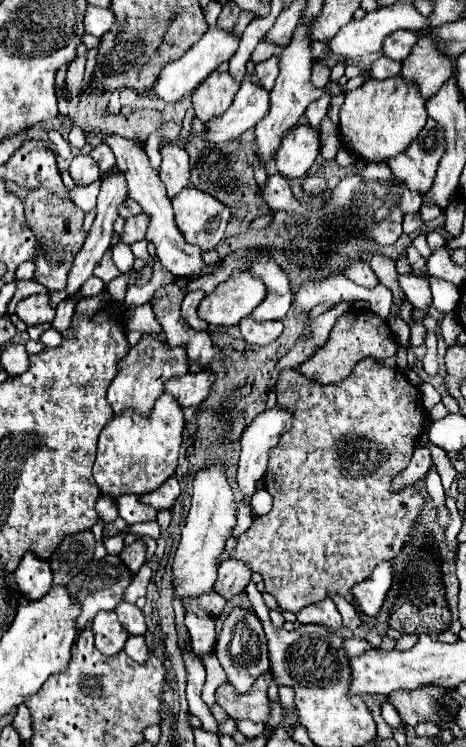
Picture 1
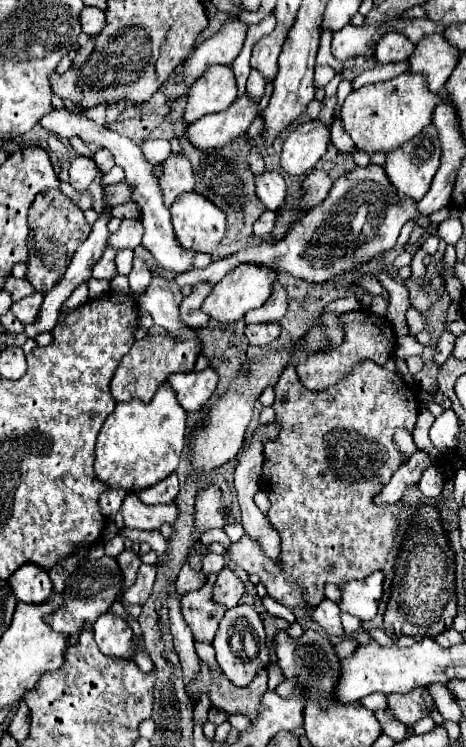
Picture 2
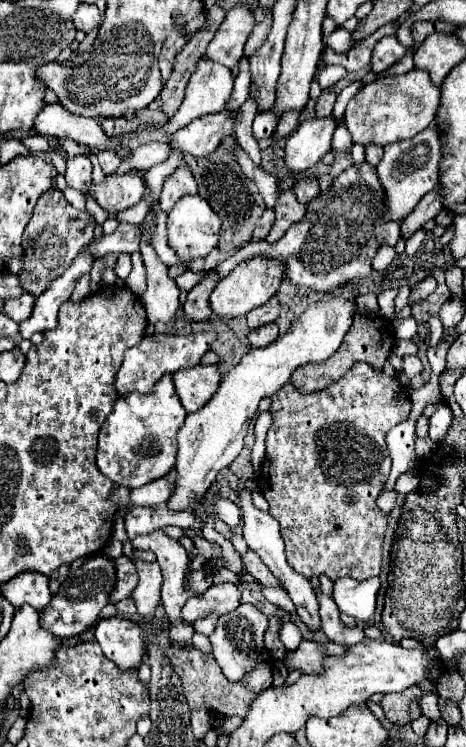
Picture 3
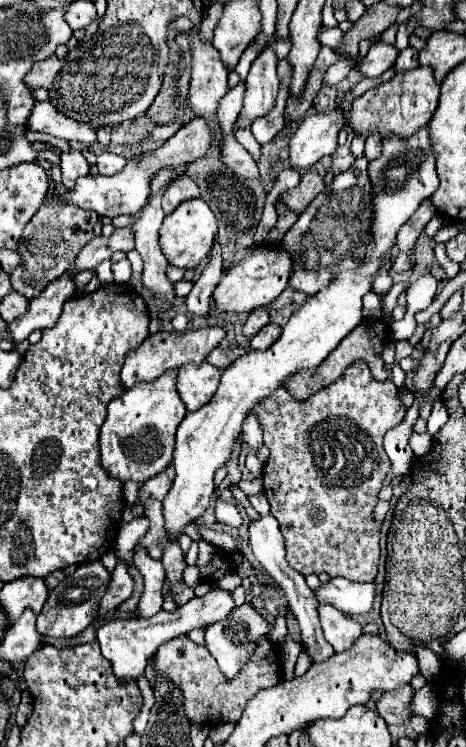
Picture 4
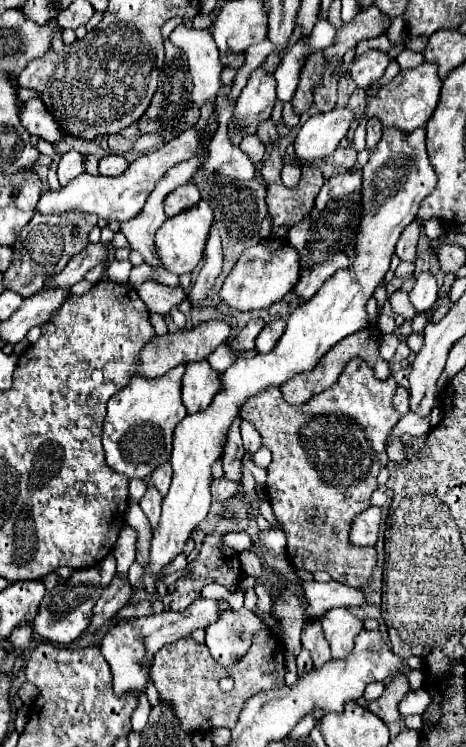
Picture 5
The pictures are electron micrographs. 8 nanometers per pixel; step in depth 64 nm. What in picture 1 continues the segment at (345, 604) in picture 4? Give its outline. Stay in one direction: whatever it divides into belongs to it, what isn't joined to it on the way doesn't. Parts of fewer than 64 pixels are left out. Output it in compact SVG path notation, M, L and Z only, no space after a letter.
M384 560L374 568L374 572L368 580L354 586L352 594L354 594L356 604L360 606L360 610L366 616L376 616L380 612L382 604L386 602L386 596L388 596L392 584L394 584L394 562Z

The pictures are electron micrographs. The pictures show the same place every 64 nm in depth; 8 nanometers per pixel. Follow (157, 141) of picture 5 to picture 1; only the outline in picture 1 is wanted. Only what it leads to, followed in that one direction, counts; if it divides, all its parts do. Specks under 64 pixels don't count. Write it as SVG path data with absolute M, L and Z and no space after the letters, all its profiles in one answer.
M212 72L192 94L192 106L196 118L204 122L212 120L212 116L222 116L230 108L238 90L240 84L234 82L228 72L224 74Z

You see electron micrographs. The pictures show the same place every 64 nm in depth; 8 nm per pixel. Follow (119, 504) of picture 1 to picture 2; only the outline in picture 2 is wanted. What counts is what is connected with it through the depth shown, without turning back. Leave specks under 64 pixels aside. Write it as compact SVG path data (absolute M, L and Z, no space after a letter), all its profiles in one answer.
M126 494L120 514L124 518L124 526L140 528L140 530L158 530L164 522L172 524L178 516L176 504L144 504L136 494Z

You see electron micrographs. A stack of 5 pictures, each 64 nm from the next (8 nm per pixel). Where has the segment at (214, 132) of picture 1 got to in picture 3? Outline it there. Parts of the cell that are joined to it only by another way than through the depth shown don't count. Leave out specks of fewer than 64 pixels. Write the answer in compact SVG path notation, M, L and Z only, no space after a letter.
M222 110L218 114L206 114L192 120L186 128L172 134L170 144L180 152L190 152L192 156L206 156L214 152L220 142L234 136L238 112Z

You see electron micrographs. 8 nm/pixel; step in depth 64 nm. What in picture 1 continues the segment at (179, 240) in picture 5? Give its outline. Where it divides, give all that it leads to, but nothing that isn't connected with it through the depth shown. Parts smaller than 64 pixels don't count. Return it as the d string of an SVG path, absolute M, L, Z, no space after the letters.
M192 186L184 188L172 198L176 224L186 242L200 246L204 252L212 250L222 238L230 218L230 208L220 204L214 196Z

